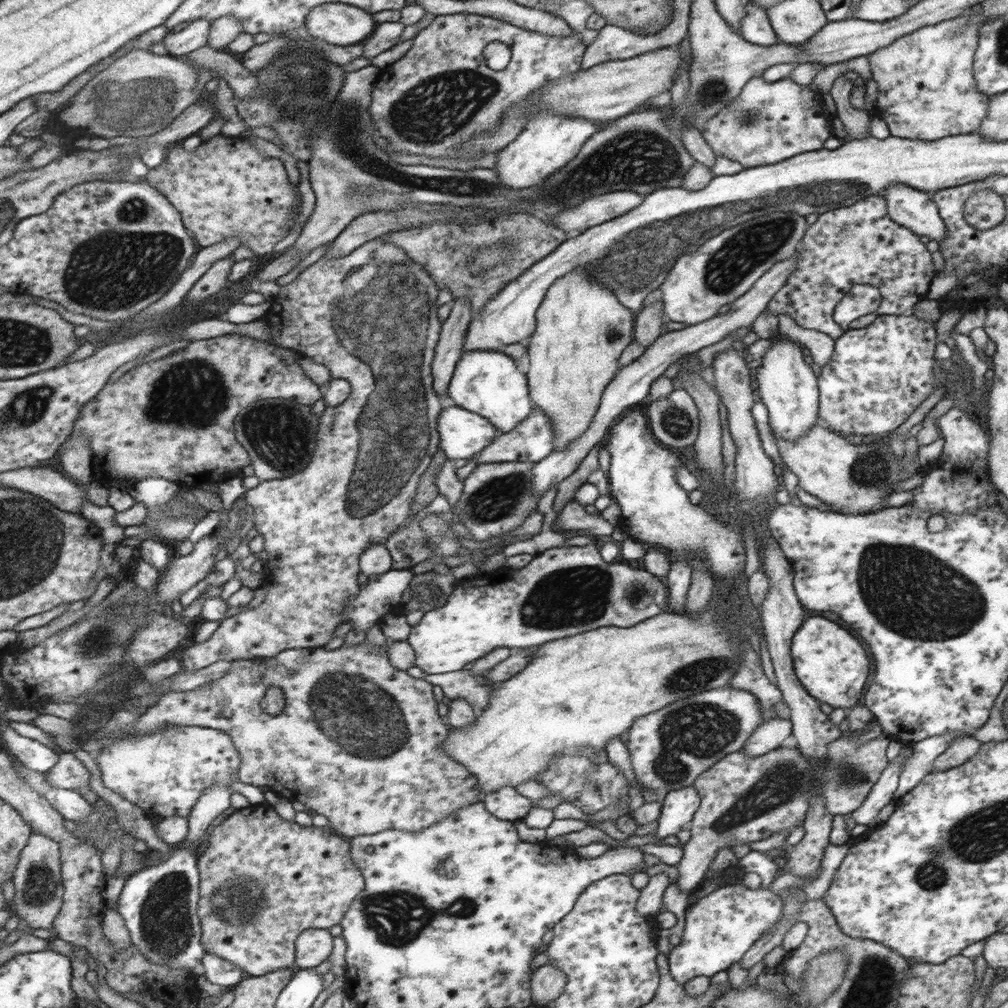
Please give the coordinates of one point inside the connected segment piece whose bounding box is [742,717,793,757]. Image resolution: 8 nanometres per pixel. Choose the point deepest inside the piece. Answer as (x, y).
(769, 736)

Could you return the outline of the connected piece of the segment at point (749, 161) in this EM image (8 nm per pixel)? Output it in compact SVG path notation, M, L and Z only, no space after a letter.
M755 76L744 86L743 92L730 106L708 120L708 126L704 128L702 135L716 157L738 162L744 169L776 165L797 155L824 149L824 140L830 138L832 126L828 116L816 114L820 112L820 102L820 96L812 92L810 86L800 86L790 78L768 83L764 82L762 76Z

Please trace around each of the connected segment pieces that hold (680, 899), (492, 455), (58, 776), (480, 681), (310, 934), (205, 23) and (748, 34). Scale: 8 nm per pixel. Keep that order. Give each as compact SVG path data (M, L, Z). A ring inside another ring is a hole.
M677 883L668 885L668 888L663 894L663 903L666 906L666 910L672 912L672 914L675 914L677 918L677 923L675 926L668 929L661 929L660 936L664 947L661 946L660 950L667 956L670 951L670 946L667 945L668 937L671 934L677 934L680 937L683 935L683 930L685 927L685 912L689 907L689 902L692 897L692 892L687 893L680 890Z
M534 407L526 420L519 422L519 425L500 434L489 444L487 448L476 454L472 459L476 459L479 464L491 462L540 462L553 451L555 432L551 418L538 407Z
M63 751L60 762L49 773L47 773L47 775L49 776L50 782L55 787L80 790L85 797L93 797L93 791L90 787L92 774L90 773L90 770L88 770L88 766L72 753Z
M510 648L495 649L482 660L468 665L462 672L430 674L426 675L424 680L434 683L441 690L442 697L451 701L464 699L470 706L474 706L476 712L484 711L493 692L500 688L502 683L487 679L487 672L510 656Z
M312 928L299 937L297 964L302 969L317 968L334 952L334 936L330 929Z
M203 18L192 21L185 29L171 33L165 38L172 55L188 56L209 44L213 22Z
M752 1L746 3L744 10L745 15L740 20L739 32L748 42L762 46L772 46L780 42L767 17L767 11Z

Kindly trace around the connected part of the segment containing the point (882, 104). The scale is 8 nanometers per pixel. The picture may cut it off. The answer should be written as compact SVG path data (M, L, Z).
M976 6L967 9L961 15L951 18L950 21L942 21L935 25L926 25L922 28L916 29L914 32L905 34L900 38L891 42L888 46L875 50L872 54L866 55L868 58L870 70L876 85L878 85L878 99L876 113L886 122L889 127L889 132L892 136L898 138L909 138L921 141L935 141L944 137L956 136L959 134L976 133L982 126L984 119L988 114L988 102L990 97L982 94L978 87L976 87L976 74L975 74L975 53L977 52L976 46L978 44L978 28L980 28L980 9Z

